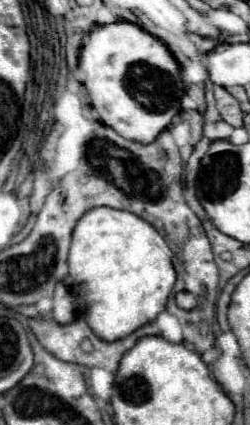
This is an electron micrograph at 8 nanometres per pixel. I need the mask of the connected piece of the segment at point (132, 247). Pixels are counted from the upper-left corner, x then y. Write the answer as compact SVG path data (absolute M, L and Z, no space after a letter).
M113 207L89 209L73 231L67 285L81 297L85 321L97 337L123 339L165 309L175 285L171 249L157 229L135 213Z

